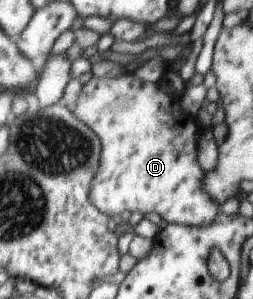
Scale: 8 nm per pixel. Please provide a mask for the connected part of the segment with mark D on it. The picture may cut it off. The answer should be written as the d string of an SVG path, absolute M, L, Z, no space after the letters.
M127 72L117 78L92 77L81 86L71 111L99 138L100 168L90 192L97 210L113 218L121 218L123 212L141 212L143 215L155 212L165 222L185 226L209 226L219 216L219 204L201 190L204 170L197 164L197 130L191 116L181 110L176 95L165 94L156 82L141 82Z

